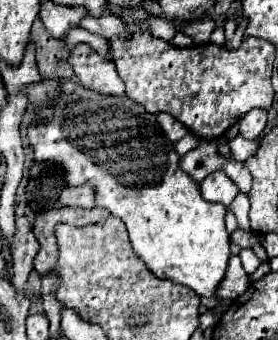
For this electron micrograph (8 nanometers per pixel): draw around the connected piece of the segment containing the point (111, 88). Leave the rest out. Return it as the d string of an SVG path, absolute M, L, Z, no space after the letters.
M76 44L70 52L68 62L86 88L100 94L124 96L124 84L114 68L114 62L94 52L88 44Z

